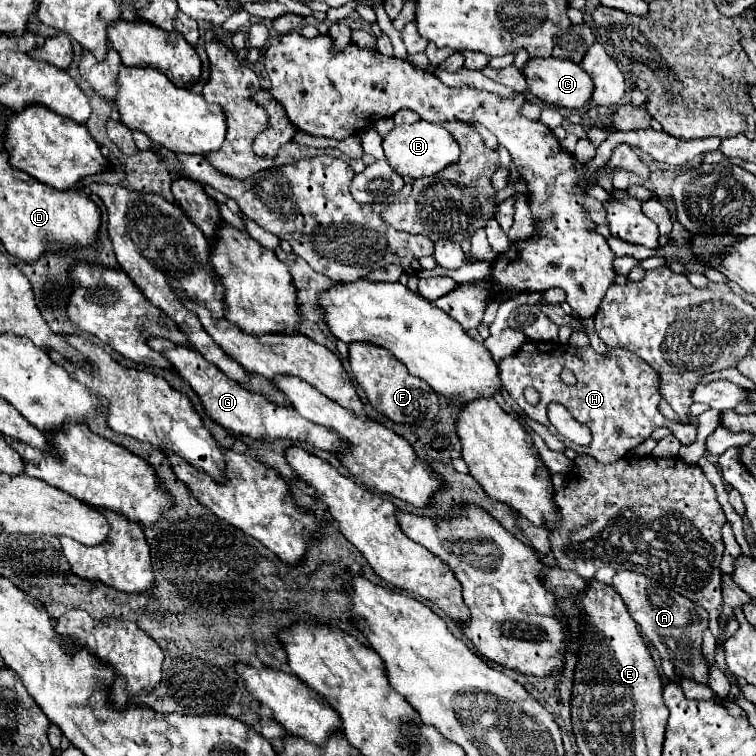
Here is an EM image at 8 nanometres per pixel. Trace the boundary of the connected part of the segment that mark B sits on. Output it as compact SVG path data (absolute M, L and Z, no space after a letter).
M415 122L415 124L401 124L393 126L385 136L383 136L383 152L389 162L389 166L401 174L401 176L411 176L411 178L423 178L423 176L433 176L439 170L443 170L447 164L455 162L459 158L459 146L453 140L453 136L437 124L431 122Z

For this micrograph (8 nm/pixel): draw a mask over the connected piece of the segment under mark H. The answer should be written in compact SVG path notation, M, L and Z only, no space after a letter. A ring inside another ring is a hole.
M525 342L517 354L511 354L501 360L499 376L503 386L509 390L511 398L519 404L519 408L531 420L547 426L549 432L555 434L567 448L575 450L577 454L589 454L597 458L599 462L605 462L605 464L617 462L619 458L625 456L625 452L639 446L643 440L651 436L655 428L661 428L661 426L669 428L683 446L689 446L695 442L695 434L697 434L695 428L671 422L665 416L661 416L661 412L657 410L657 404L661 400L657 372L637 354L629 354L627 350L613 348L609 350L607 356L601 356L591 346L573 348L573 346L563 346L559 342ZM563 368L569 368L575 374L577 378L575 386L567 386L561 380L559 374ZM527 386L537 388L537 392L541 394L541 400L537 406L531 406L525 402L523 390ZM551 402L563 404L577 422L589 426L593 434L593 440L589 446L577 446L575 442L557 434L555 426L547 418L547 406Z

